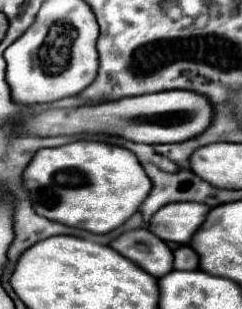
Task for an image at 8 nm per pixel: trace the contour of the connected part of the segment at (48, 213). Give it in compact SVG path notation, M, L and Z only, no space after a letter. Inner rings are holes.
M82 140L38 150L24 170L24 182L40 216L94 234L106 234L118 228L118 222L124 224L150 192L150 178L130 150Z

